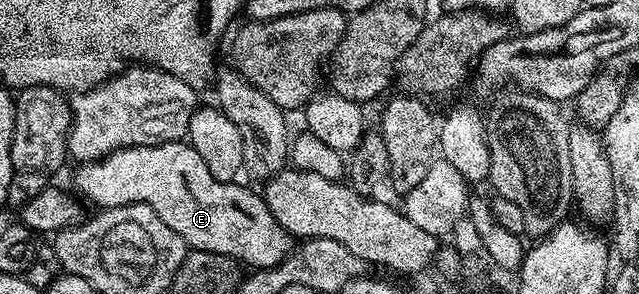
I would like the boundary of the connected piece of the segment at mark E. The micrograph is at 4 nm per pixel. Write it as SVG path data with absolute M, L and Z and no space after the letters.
M189 142L125 147L105 159L83 163L77 169L73 190L87 204L95 203L98 209L133 203L152 205L160 221L184 237L187 248L227 255L247 268L257 269L280 265L296 246L294 236L276 221L257 190L249 191L238 181L216 181Z

